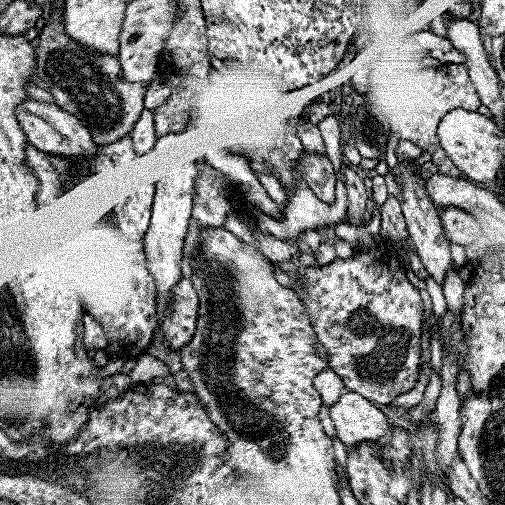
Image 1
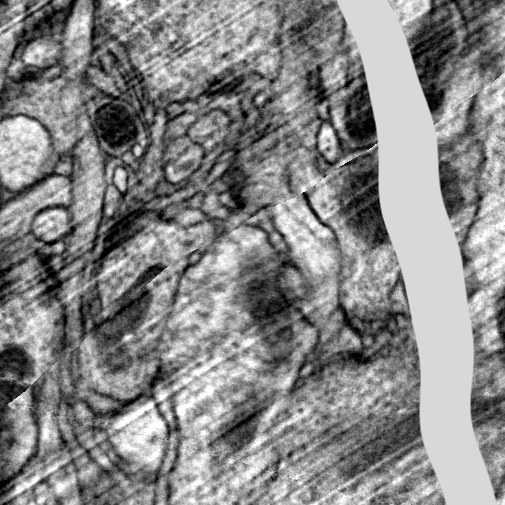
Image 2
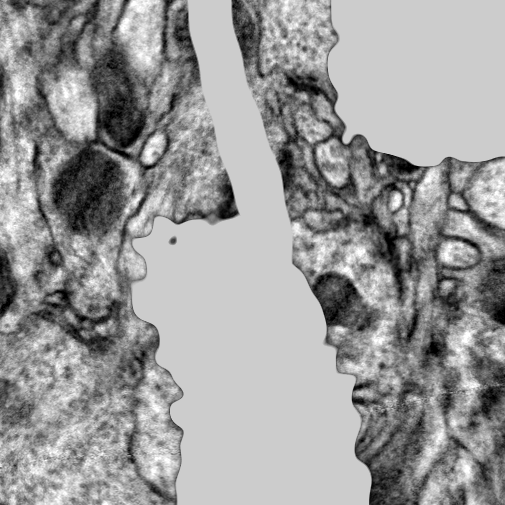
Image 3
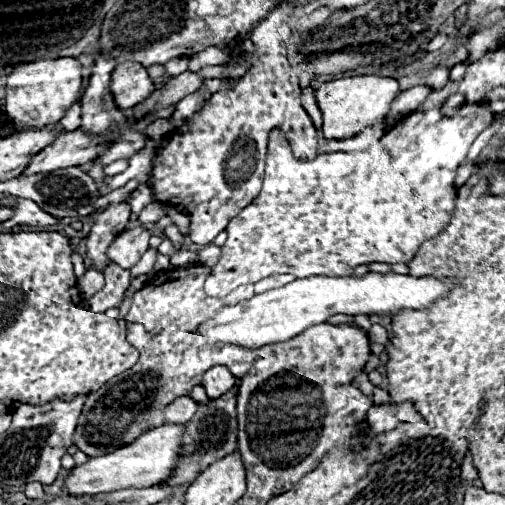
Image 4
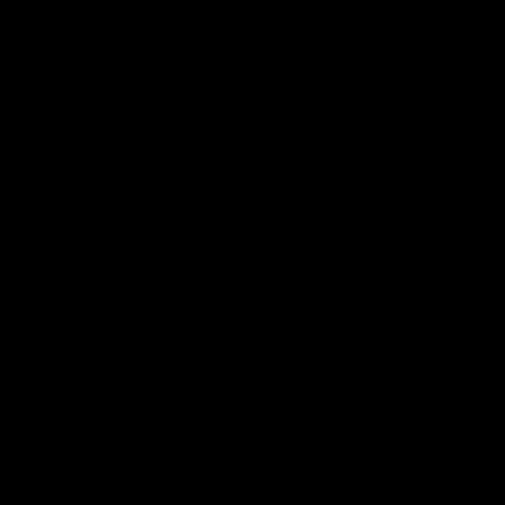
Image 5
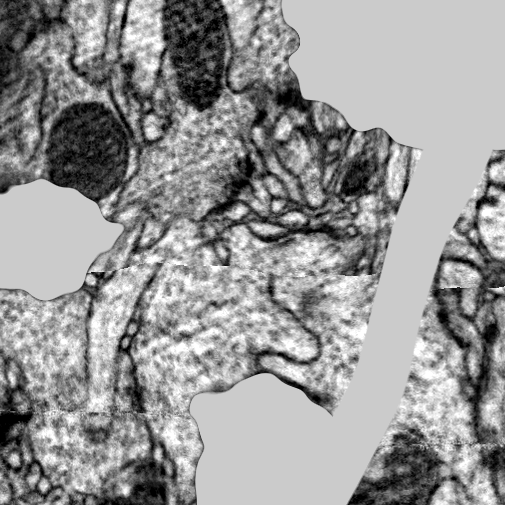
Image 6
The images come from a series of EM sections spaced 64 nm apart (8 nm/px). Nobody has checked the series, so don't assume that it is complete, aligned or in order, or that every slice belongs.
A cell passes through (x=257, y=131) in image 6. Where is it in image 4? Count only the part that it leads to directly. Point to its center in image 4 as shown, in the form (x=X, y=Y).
(x=118, y=279)

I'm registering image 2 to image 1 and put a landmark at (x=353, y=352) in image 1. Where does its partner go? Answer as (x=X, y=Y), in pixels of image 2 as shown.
(x=140, y=338)

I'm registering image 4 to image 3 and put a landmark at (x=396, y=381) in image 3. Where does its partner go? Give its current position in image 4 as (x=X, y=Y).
(x=282, y=74)

